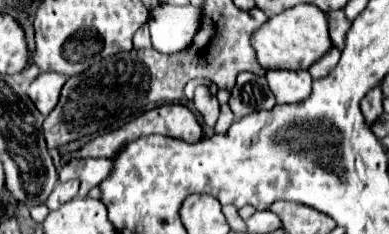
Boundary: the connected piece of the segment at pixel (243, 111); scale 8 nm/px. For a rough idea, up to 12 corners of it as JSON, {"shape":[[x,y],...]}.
{"shape":[[242,72],[228,100],[236,118],[270,110],[264,76]]}

